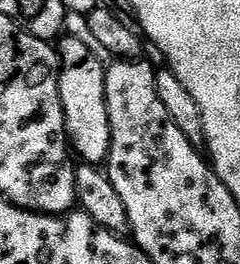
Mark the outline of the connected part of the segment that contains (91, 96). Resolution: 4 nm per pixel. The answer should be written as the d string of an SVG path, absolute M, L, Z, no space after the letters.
M68 35L58 41L57 55L60 67L59 93L61 106L65 110L70 147L84 165L102 165L111 153L111 127L105 98L107 73L104 61L99 61L100 57L96 53L90 52L83 43L77 42L77 38Z

